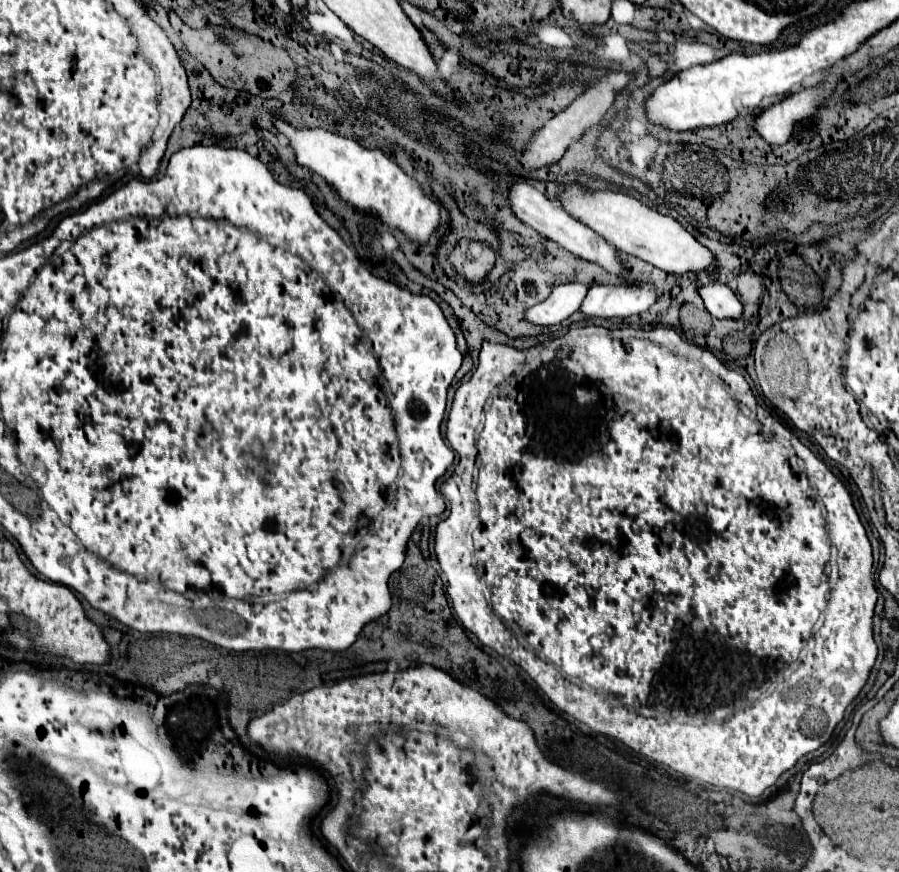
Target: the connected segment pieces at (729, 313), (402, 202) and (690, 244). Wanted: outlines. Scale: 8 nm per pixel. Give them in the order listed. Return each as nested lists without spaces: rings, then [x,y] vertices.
[[[720,283],[706,285],[704,289],[700,289],[700,295],[702,295],[704,305],[710,311],[710,315],[720,321],[724,321],[724,319],[738,321],[744,315],[744,305],[734,295],[734,291],[726,285],[720,285]]]
[[[274,117],[274,125],[282,135],[290,139],[290,145],[296,151],[296,161],[302,167],[322,175],[336,193],[350,201],[356,209],[372,211],[378,215],[378,221],[402,229],[416,243],[426,243],[430,233],[438,227],[440,207],[438,203],[424,195],[414,179],[410,179],[392,159],[388,159],[378,149],[364,149],[354,139],[334,135],[326,129],[294,129],[288,123]]]
[[[564,185],[558,187],[558,197],[562,207],[586,223],[590,229],[594,229],[598,235],[602,235],[608,243],[618,247],[620,251],[634,255],[666,273],[698,273],[698,271],[718,271],[718,259],[712,255],[708,247],[704,247],[692,233],[688,233],[674,217],[662,215],[650,207],[646,207],[642,201],[634,199],[626,193],[616,191],[590,191],[580,185]]]

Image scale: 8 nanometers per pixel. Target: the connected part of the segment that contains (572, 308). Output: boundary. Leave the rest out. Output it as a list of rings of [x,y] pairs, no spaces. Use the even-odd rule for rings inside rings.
[[[582,283],[558,285],[558,287],[554,287],[554,291],[550,293],[550,297],[546,301],[526,309],[524,319],[532,325],[542,325],[542,327],[558,325],[566,317],[570,317],[572,313],[578,311],[580,303],[586,297],[586,291],[588,291],[588,287],[584,287]]]

